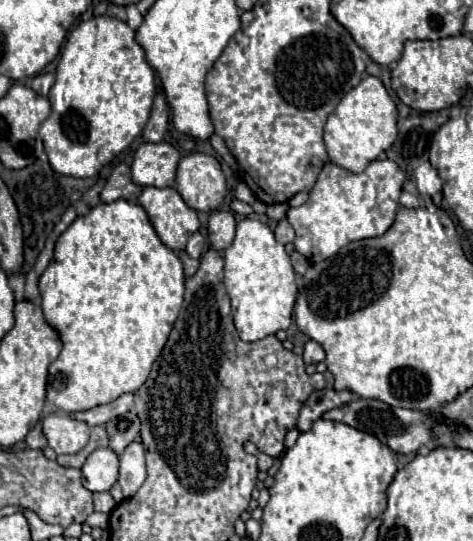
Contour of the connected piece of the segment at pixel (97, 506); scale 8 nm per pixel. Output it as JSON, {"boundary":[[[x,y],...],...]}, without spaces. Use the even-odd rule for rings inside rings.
{"boundary":[[[104,491],[104,493],[94,493],[94,511],[110,513],[114,507],[116,507],[116,501],[110,497],[108,491]]]}

